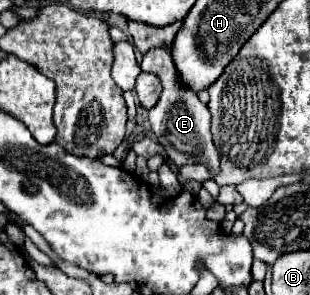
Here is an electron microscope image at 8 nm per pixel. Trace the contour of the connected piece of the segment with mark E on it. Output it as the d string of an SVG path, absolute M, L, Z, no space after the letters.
M171 43L163 47L153 47L143 55L141 69L155 73L161 83L163 91L153 109L149 109L149 123L153 133L157 135L159 143L165 147L169 159L175 165L189 165L189 163L205 163L213 169L213 173L219 173L219 155L211 141L211 115L205 103L199 101L197 93L191 91L191 87L179 83L179 73L175 71L175 61L171 59Z

